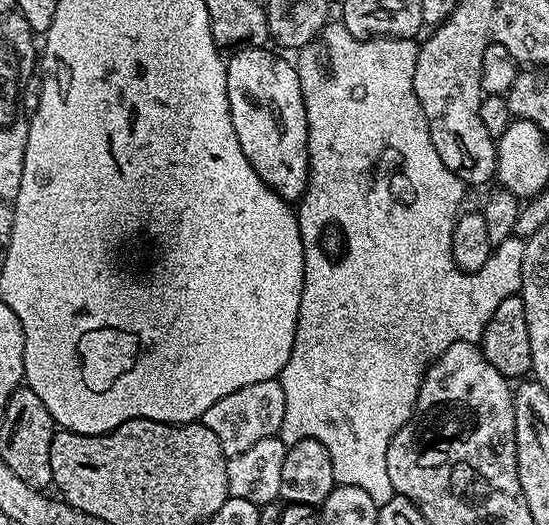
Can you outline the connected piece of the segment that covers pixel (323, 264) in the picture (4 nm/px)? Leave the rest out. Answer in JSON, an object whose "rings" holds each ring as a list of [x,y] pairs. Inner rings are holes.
{"rings":[[[333,19],[326,24],[323,32],[319,37],[320,44],[325,44],[325,57],[329,60],[329,70],[324,73],[321,70],[321,61],[317,57],[301,57],[296,58],[295,64],[297,74],[299,75],[299,83],[301,84],[301,94],[305,100],[305,110],[307,111],[307,127],[309,128],[309,182],[305,188],[305,193],[296,206],[297,222],[299,223],[299,231],[303,239],[303,251],[305,252],[305,282],[303,283],[303,299],[299,303],[299,319],[295,327],[295,347],[291,351],[291,359],[287,359],[287,367],[283,367],[280,375],[280,382],[283,389],[283,394],[286,395],[286,415],[283,416],[282,427],[279,436],[286,446],[295,444],[297,441],[302,441],[310,437],[319,443],[323,443],[323,447],[327,447],[327,451],[331,455],[331,463],[333,464],[333,479],[338,485],[350,485],[351,487],[363,487],[363,491],[367,491],[367,495],[371,495],[371,499],[377,506],[380,507],[383,503],[387,503],[395,495],[391,487],[391,479],[387,476],[387,447],[389,441],[399,432],[399,430],[409,422],[409,416],[413,414],[413,408],[417,402],[417,396],[421,390],[421,384],[425,378],[425,370],[430,364],[436,361],[443,351],[447,351],[447,347],[451,347],[451,343],[456,341],[472,341],[480,342],[483,331],[487,327],[487,323],[491,319],[491,315],[495,315],[495,307],[499,307],[499,303],[503,303],[503,299],[514,296],[521,288],[521,268],[523,267],[523,251],[525,250],[525,241],[521,239],[510,239],[504,241],[502,245],[496,246],[492,250],[487,263],[481,270],[474,273],[464,273],[456,266],[452,259],[452,232],[455,231],[456,221],[459,214],[462,212],[461,196],[467,192],[466,186],[458,179],[451,171],[447,171],[447,167],[443,167],[443,159],[439,159],[439,151],[435,151],[435,143],[431,143],[431,131],[427,127],[427,119],[423,115],[423,107],[419,107],[419,99],[415,95],[415,87],[413,86],[413,76],[415,75],[415,63],[417,62],[417,51],[419,48],[416,40],[408,37],[371,37],[362,39],[351,35],[351,31],[347,31],[347,27],[341,24],[340,20]],[[328,225],[337,225],[337,229],[341,232],[341,237],[345,240],[345,254],[338,261],[332,261],[325,254],[325,249],[321,246],[321,232]]]}

